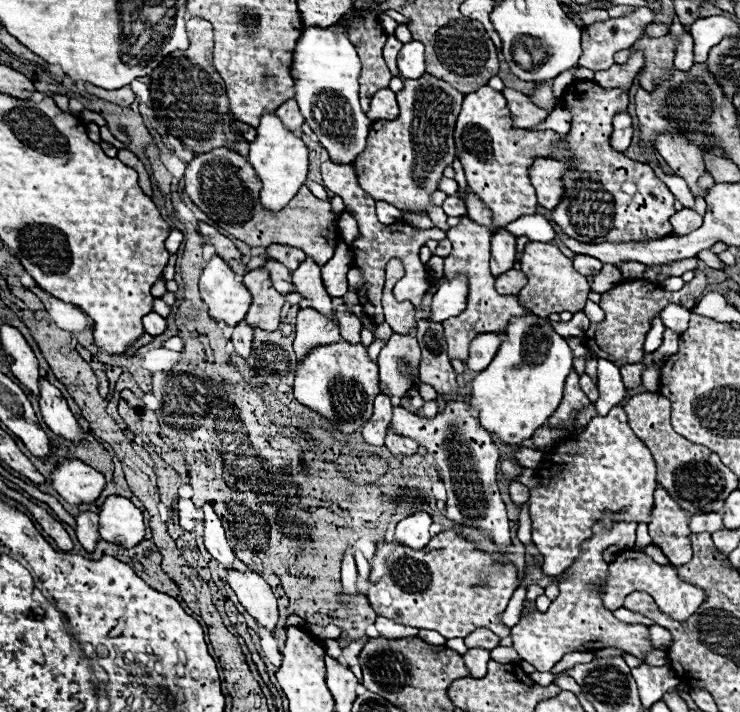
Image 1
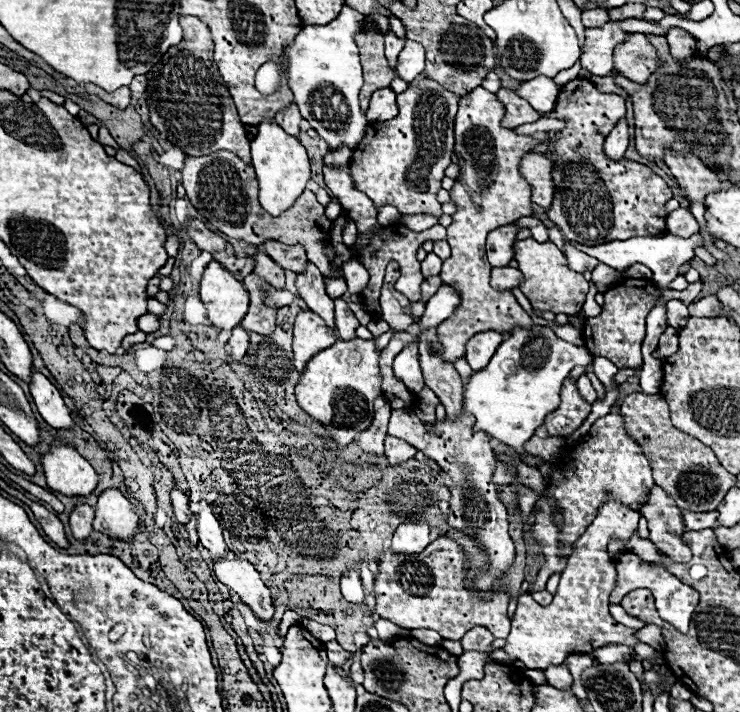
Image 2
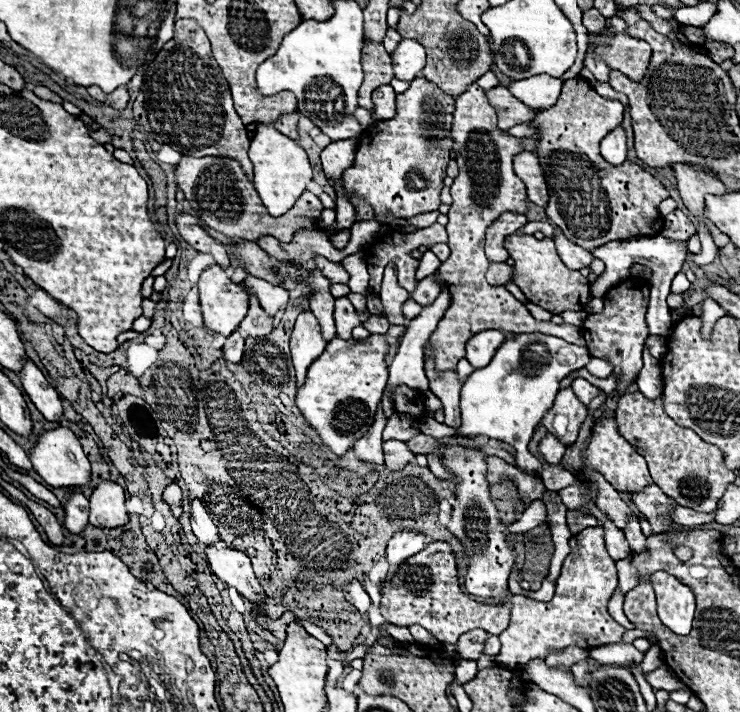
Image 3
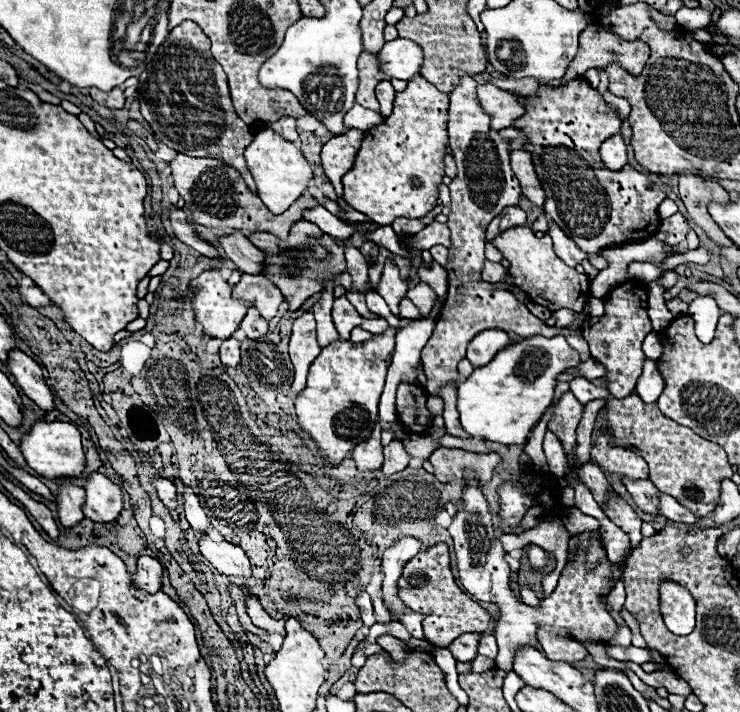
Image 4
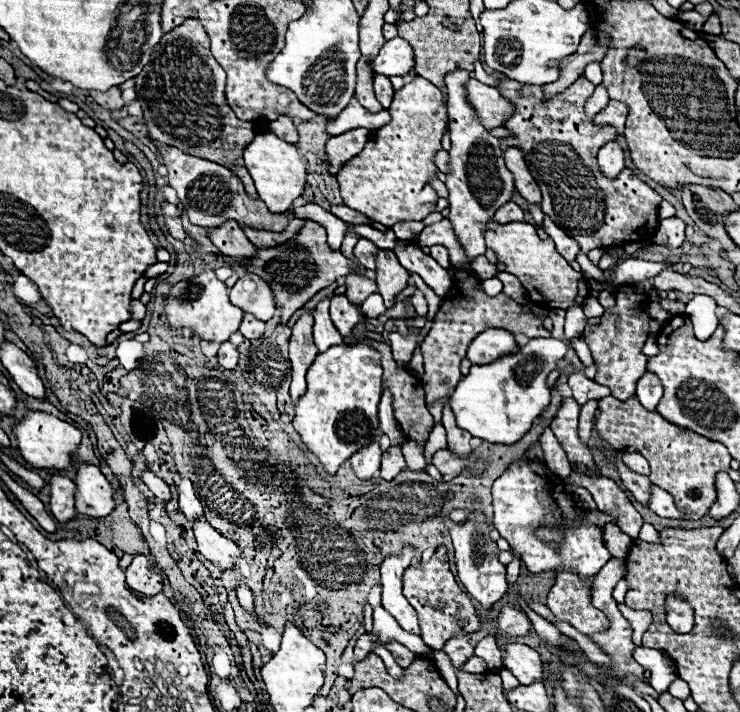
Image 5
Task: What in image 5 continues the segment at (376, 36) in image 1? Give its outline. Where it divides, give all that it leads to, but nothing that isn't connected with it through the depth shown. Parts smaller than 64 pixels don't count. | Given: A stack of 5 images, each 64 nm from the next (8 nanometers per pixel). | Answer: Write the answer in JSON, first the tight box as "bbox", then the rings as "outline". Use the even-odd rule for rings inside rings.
{"bbox":[356,60,382,114],"outline":[[[362,60],[358,62],[358,78],[356,78],[356,98],[358,102],[370,112],[370,114],[376,114],[382,108],[382,104],[376,100],[374,96],[374,90],[372,90],[372,68],[370,68],[370,60]]]}

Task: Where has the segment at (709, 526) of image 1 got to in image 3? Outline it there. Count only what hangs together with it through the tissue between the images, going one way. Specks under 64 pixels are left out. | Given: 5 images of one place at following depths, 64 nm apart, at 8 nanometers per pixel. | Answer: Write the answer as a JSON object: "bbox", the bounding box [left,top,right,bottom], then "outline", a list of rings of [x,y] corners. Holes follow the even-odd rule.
{"bbox":[670,504,712,526],"outline":[[[672,504],[672,512],[670,512],[672,520],[676,524],[682,524],[682,526],[700,526],[700,524],[706,524],[706,522],[712,522],[712,514],[702,514],[702,512],[696,512],[692,508],[684,508],[680,504]]]}

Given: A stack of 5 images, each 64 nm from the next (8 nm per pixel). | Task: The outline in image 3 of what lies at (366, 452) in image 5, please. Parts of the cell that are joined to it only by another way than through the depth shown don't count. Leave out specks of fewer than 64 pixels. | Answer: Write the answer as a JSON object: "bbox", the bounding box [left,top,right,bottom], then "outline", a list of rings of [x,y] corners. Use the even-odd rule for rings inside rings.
{"bbox":[354,408,386,464],"outline":[[[378,408],[378,412],[376,412],[376,420],[374,420],[374,424],[372,424],[372,428],[368,430],[368,436],[364,436],[364,438],[360,438],[356,444],[354,444],[354,452],[356,452],[356,456],[358,456],[358,460],[360,462],[370,462],[370,464],[384,464],[384,456],[382,456],[382,430],[384,430],[384,426],[386,426],[386,420],[384,420],[384,414],[380,412],[380,408]]]}

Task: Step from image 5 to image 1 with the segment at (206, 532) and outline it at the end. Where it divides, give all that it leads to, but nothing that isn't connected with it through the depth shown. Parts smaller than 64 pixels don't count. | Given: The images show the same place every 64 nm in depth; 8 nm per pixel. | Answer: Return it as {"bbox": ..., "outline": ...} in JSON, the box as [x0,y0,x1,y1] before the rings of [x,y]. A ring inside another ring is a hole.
{"bbox":[222,568,278,632],"outline":[[[226,568],[222,580],[232,586],[240,604],[256,618],[256,622],[260,622],[270,632],[276,628],[278,622],[276,596],[256,572],[252,572],[250,568],[244,570]]]}

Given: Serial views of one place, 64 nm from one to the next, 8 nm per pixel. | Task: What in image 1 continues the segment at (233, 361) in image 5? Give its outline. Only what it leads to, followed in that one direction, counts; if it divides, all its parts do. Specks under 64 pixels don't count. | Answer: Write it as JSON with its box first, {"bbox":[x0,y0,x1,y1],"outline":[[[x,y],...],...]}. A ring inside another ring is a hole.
{"bbox":[232,324,252,358],"outline":[[[238,324],[234,328],[234,334],[232,334],[232,344],[234,344],[234,350],[238,356],[242,358],[248,358],[250,356],[250,350],[252,350],[252,328],[248,328],[248,324]]]}

